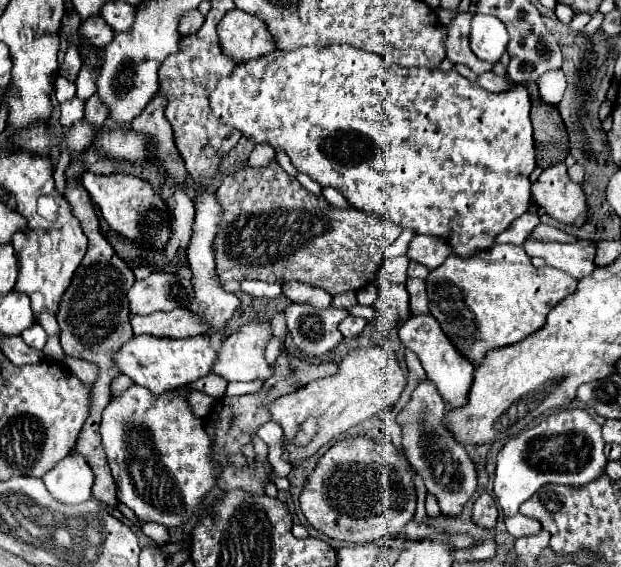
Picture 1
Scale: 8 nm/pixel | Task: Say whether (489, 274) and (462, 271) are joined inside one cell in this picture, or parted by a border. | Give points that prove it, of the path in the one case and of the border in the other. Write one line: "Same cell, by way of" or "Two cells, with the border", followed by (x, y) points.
Same cell, by way of (475, 269)

